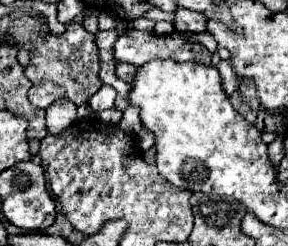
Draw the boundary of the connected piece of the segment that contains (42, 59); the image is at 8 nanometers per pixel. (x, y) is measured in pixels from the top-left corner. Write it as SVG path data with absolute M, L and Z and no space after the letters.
M79 21L67 23L67 31L63 35L47 35L43 45L31 53L25 75L35 83L29 89L29 101L35 107L47 109L55 99L69 99L75 105L85 105L89 97L103 85L99 79L99 55L93 35Z

